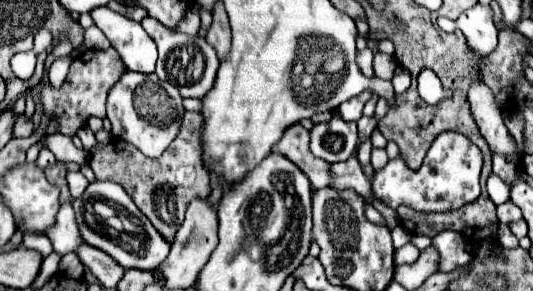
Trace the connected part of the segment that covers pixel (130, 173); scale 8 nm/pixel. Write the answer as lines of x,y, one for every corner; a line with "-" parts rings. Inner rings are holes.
184,113
182,129
172,145
158,159
144,159
144,155
130,143
114,139
108,145
98,145
90,151
90,167
98,181
114,181
126,189
126,193
136,201
138,209
152,221
156,231
168,241
174,241
176,231
184,221
184,211
192,197
198,195
198,175
200,175
200,197
204,189
210,189
208,171
202,163
202,113

